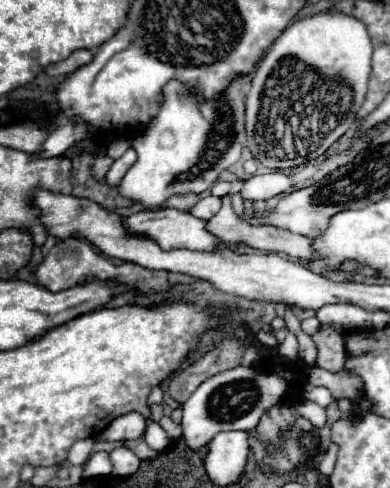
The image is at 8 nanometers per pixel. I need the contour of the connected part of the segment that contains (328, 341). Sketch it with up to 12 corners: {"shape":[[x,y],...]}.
{"shape":[[331,328],[313,336],[317,366],[339,372],[345,366],[343,336]]}

